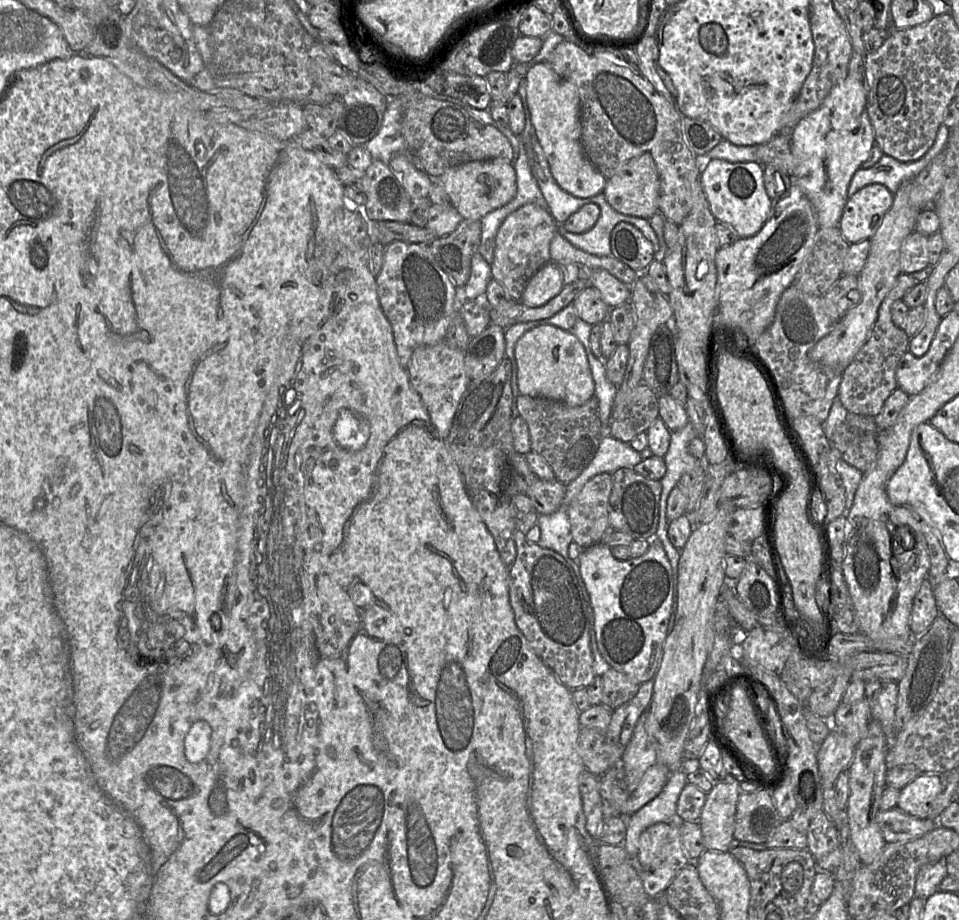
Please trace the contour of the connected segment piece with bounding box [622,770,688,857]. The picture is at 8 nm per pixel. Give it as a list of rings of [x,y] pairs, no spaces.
[[[681,770],[673,771],[662,791],[626,819],[626,836],[622,845],[630,857],[635,856],[640,834],[649,826],[668,821],[680,826],[682,821],[677,818],[676,807],[681,791],[688,784],[687,775]]]

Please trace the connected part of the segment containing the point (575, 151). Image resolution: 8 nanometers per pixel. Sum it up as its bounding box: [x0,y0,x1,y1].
[525,61,607,198]

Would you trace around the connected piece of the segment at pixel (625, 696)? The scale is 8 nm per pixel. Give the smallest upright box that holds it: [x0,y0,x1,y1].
[595,669,640,709]

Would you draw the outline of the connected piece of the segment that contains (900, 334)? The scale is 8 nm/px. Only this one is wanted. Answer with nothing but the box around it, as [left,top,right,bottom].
[837,273,919,416]

